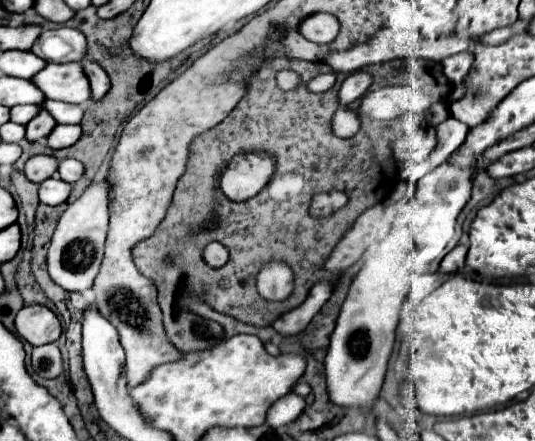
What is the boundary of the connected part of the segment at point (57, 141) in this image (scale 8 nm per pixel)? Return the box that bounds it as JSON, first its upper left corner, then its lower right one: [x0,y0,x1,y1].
[48,125,82,149]

